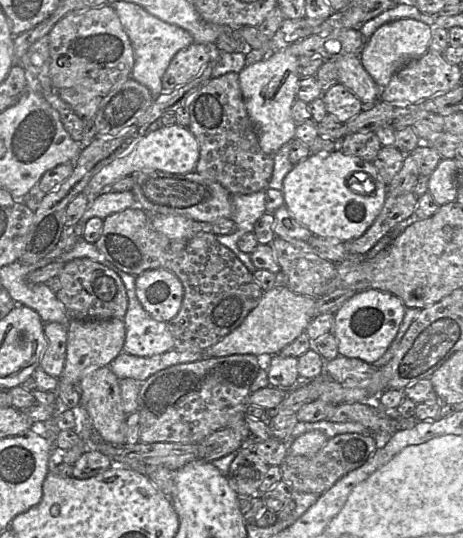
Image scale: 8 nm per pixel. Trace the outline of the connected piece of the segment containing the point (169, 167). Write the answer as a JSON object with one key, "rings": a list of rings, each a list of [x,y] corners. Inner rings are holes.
{"rings":[[[178,124],[163,126],[146,133],[125,156],[116,158],[103,166],[88,182],[85,193],[93,198],[122,177],[130,176],[143,169],[159,170],[167,173],[186,174],[195,171],[199,159],[199,145],[188,127]]]}

